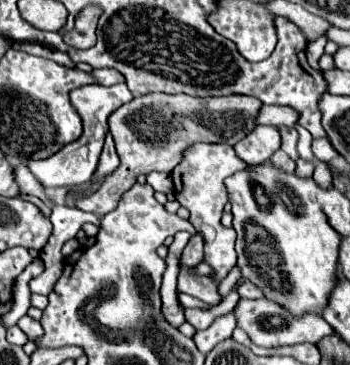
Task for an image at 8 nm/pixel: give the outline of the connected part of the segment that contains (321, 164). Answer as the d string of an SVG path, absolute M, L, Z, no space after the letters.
M317 161L317 163L315 163L313 179L315 179L319 185L327 187L327 189L331 187L331 169L329 169L329 165L327 165L325 161Z

